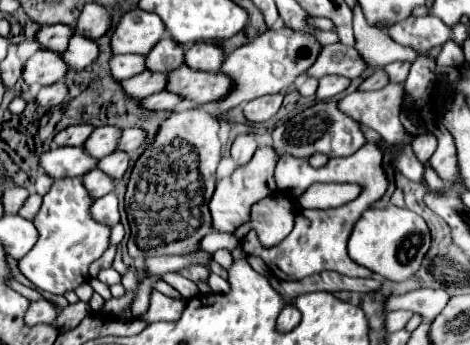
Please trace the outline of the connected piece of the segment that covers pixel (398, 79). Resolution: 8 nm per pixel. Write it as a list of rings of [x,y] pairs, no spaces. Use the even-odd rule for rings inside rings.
[[[396,61],[396,63],[388,63],[386,67],[382,67],[390,79],[390,83],[404,83],[406,77],[408,77],[408,69],[410,69],[410,63],[402,63],[402,61]]]

